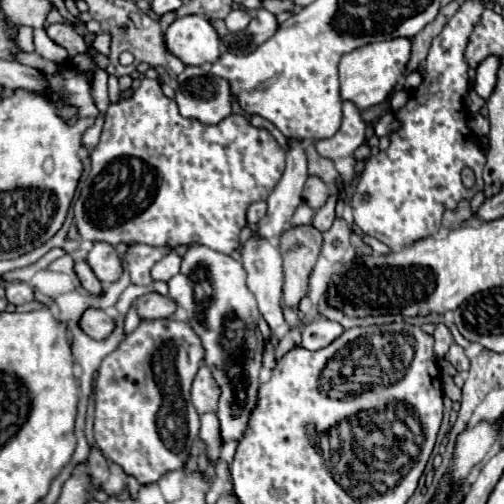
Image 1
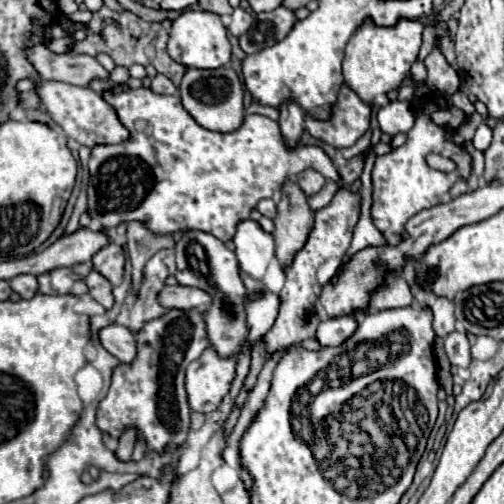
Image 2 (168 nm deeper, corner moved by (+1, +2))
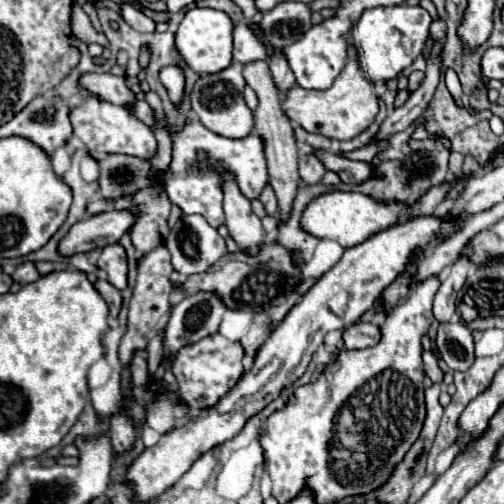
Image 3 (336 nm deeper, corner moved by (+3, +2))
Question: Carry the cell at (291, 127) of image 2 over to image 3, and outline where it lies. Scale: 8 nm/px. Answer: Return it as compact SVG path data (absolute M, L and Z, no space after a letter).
M278 50L272 54L272 58L268 60L268 64L270 64L270 72L272 72L272 78L274 78L274 84L276 84L278 92L282 96L286 96L286 92L296 84L292 70L288 68L284 56L278 54Z

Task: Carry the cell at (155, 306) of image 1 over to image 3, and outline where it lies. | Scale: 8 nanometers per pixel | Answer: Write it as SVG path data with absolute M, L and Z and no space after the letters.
M264 244L258 256L246 256L244 252L226 254L220 258L206 274L194 274L174 284L174 288L182 288L184 294L194 292L216 292L226 308L232 310L254 310L266 312L272 306L278 306L294 294L298 286L300 266L292 264L290 252L280 244Z

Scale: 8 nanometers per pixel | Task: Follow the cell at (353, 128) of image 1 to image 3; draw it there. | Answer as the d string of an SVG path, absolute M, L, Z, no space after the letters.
M348 46L348 56L350 56L348 64L344 66L340 76L334 80L334 84L328 90L316 92L316 90L304 90L300 86L294 86L284 98L282 108L286 116L298 122L306 132L322 134L332 140L352 140L372 124L378 112L378 98L374 94L374 84L366 80L364 74L360 72L354 46Z

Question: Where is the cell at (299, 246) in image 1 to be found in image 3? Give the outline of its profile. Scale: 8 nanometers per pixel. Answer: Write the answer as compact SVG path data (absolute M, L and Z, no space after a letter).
M258 60L258 62L250 62L244 66L244 78L246 84L258 94L258 108L254 110L254 132L260 134L264 138L266 144L266 162L268 162L268 174L270 174L270 186L276 192L278 198L278 220L286 222L290 216L290 208L294 204L294 196L298 192L298 184L300 184L300 176L298 176L298 148L296 148L296 140L294 140L294 132L290 126L290 118L282 112L282 100L280 100L280 92L274 86L274 80L270 76L270 68L266 60Z

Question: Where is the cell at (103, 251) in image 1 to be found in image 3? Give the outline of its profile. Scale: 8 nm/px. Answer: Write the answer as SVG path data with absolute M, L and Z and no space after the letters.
M110 244L104 250L100 250L96 266L106 272L106 280L112 286L116 286L118 290L126 288L128 266L126 266L126 252L120 244Z

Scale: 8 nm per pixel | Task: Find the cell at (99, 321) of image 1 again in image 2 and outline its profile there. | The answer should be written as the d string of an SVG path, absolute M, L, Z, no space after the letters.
M112 324L100 330L100 344L120 362L130 364L136 358L136 336L128 328Z

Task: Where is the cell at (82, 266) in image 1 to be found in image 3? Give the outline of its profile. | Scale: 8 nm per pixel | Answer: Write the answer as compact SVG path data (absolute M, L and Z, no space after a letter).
M98 278L94 282L94 288L98 290L98 294L106 300L108 308L110 308L110 316L116 318L118 312L120 312L120 306L122 306L122 296L120 296L120 290L116 290L108 280L104 278Z

